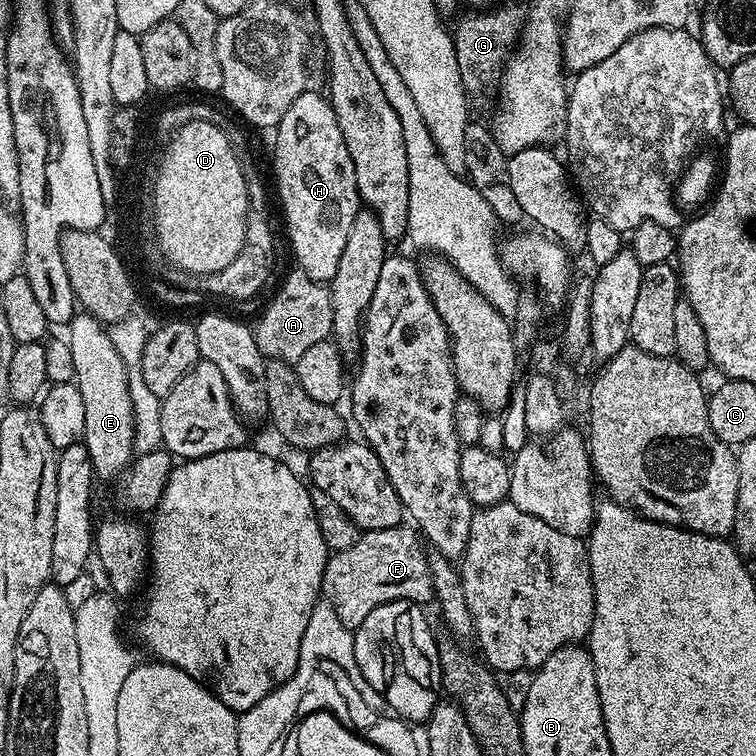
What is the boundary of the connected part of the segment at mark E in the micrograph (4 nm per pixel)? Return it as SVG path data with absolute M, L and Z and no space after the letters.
M77 314L66 325L66 339L70 346L70 354L74 358L74 383L82 394L82 403L86 405L86 426L84 427L83 446L88 451L92 463L91 471L97 477L108 480L119 477L134 459L134 406L130 402L130 386L126 386L126 368L122 366L122 358L118 358L118 350L108 337L108 328L87 314Z

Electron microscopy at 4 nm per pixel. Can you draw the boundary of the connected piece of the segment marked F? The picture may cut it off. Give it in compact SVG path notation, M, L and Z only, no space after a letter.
M412 526L361 531L354 546L329 555L322 596L347 628L353 630L360 628L369 614L383 604L411 600L413 604L427 605L427 600L431 601L434 593L425 541Z

